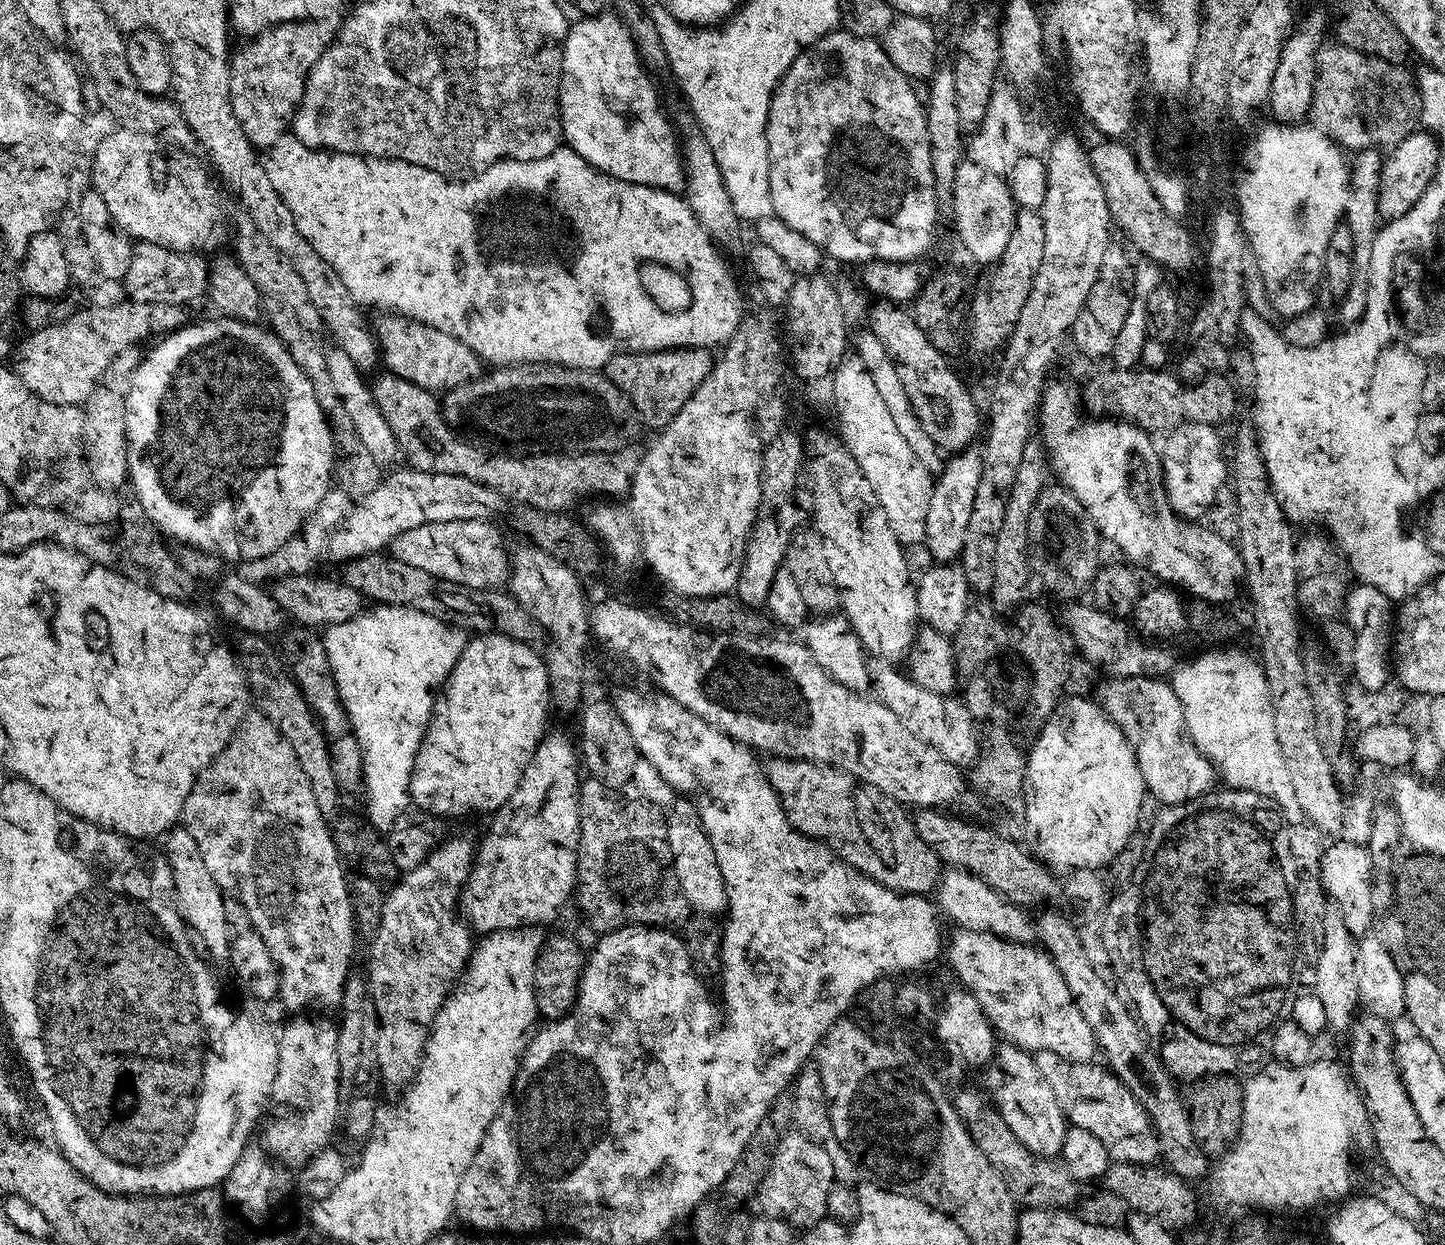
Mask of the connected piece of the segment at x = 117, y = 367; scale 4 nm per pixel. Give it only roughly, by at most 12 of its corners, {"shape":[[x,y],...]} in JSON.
{"shape":[[142,352],[106,366],[84,410],[84,457],[100,488],[129,483],[126,398]]}

